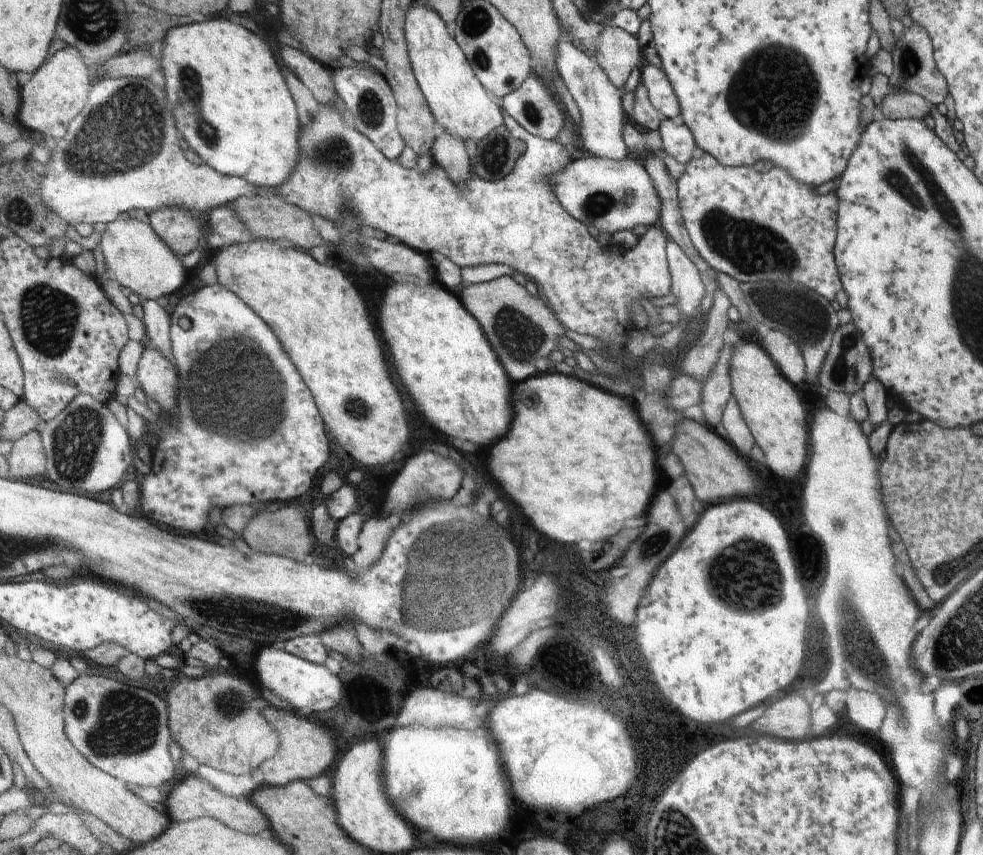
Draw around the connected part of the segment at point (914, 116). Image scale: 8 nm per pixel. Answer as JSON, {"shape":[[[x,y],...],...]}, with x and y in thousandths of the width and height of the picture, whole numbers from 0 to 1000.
{"shape":[[[907,108],[899,115],[895,131],[905,140],[940,140],[948,132],[948,122],[938,112],[926,108]]]}

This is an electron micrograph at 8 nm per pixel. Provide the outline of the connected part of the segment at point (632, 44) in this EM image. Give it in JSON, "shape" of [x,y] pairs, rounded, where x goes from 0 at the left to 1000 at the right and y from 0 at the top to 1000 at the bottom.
{"shape":[[[622,26],[615,30],[611,41],[611,55],[605,69],[611,74],[629,103],[637,101],[641,87],[653,75],[655,67],[648,42]]]}

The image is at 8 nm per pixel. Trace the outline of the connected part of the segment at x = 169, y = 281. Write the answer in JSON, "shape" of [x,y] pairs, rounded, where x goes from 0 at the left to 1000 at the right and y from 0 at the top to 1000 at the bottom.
{"shape":[[[133,255],[120,256],[110,263],[102,284],[111,316],[125,335],[140,344],[144,352],[168,352],[172,345],[181,342],[191,327],[193,316],[189,316],[184,298],[177,295],[176,289],[161,274],[155,261]]]}

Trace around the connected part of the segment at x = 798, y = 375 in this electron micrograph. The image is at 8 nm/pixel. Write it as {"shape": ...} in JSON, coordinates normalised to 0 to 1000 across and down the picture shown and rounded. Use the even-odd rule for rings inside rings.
{"shape":[[[781,386],[773,402],[788,423],[792,434],[807,449],[819,446],[819,423],[814,406],[791,386]]]}

